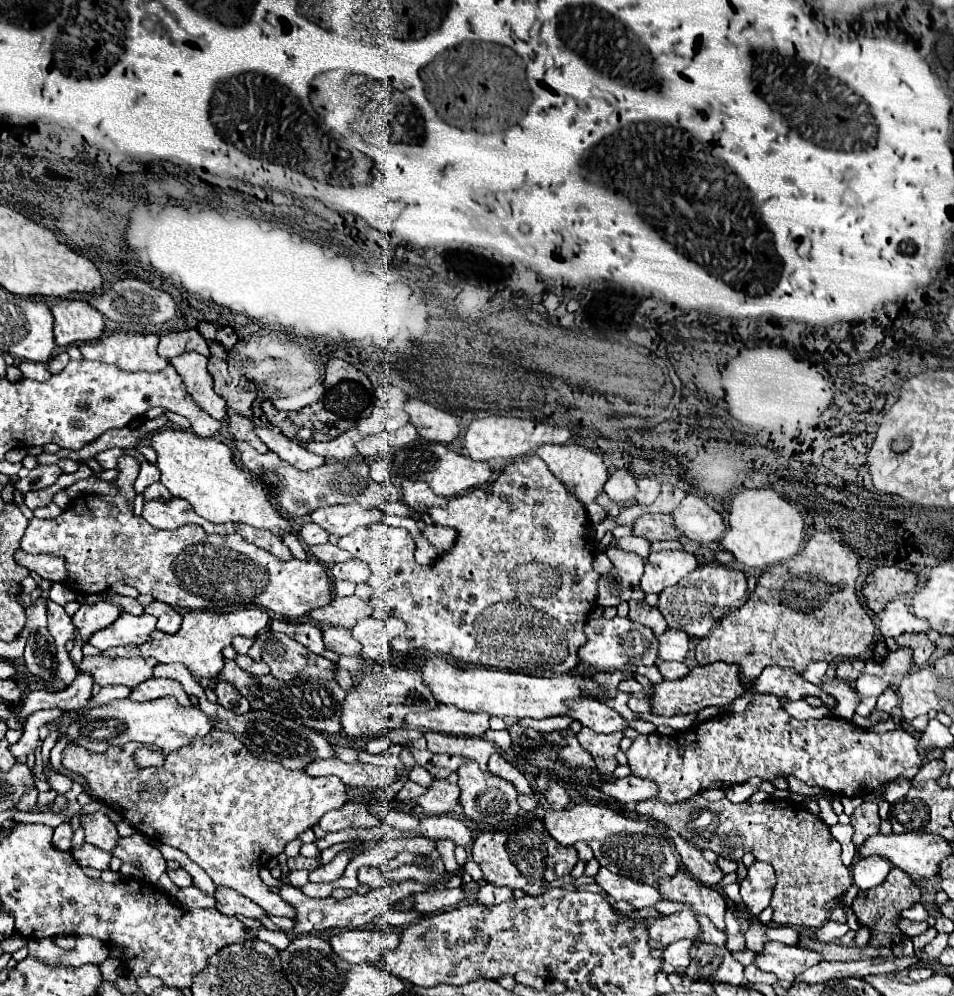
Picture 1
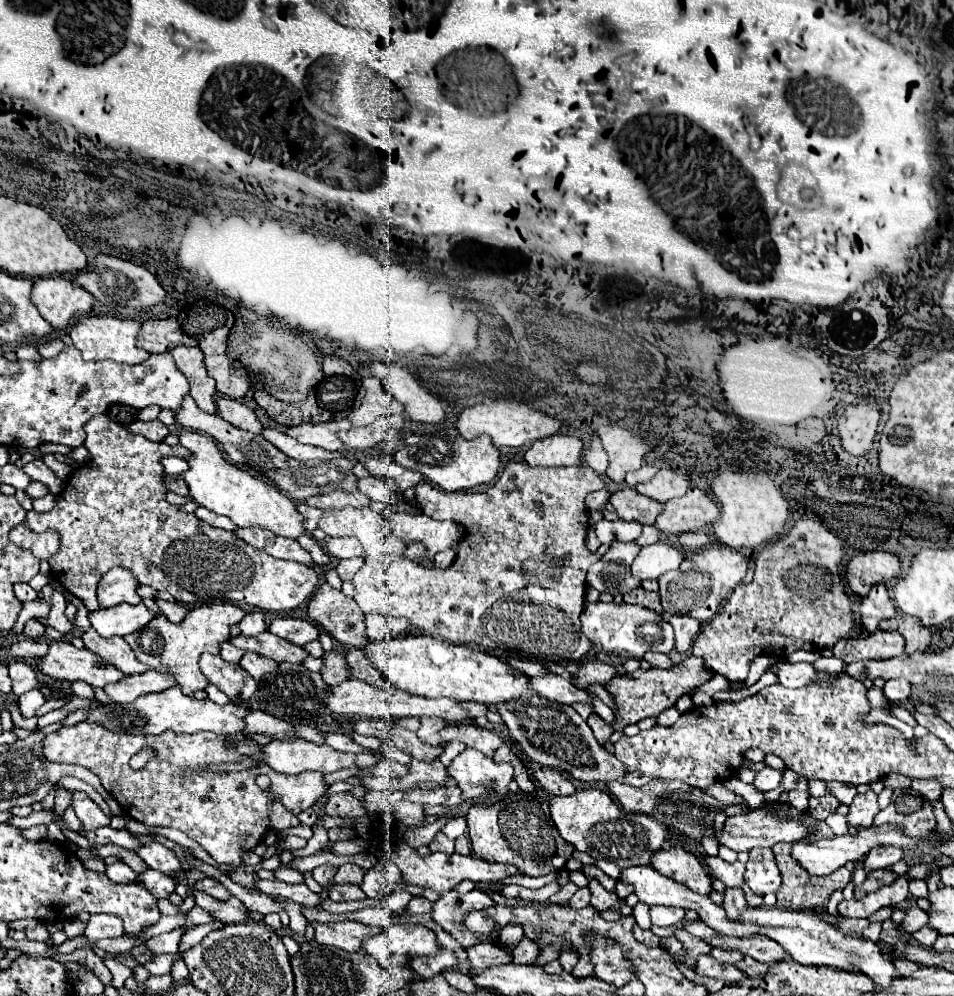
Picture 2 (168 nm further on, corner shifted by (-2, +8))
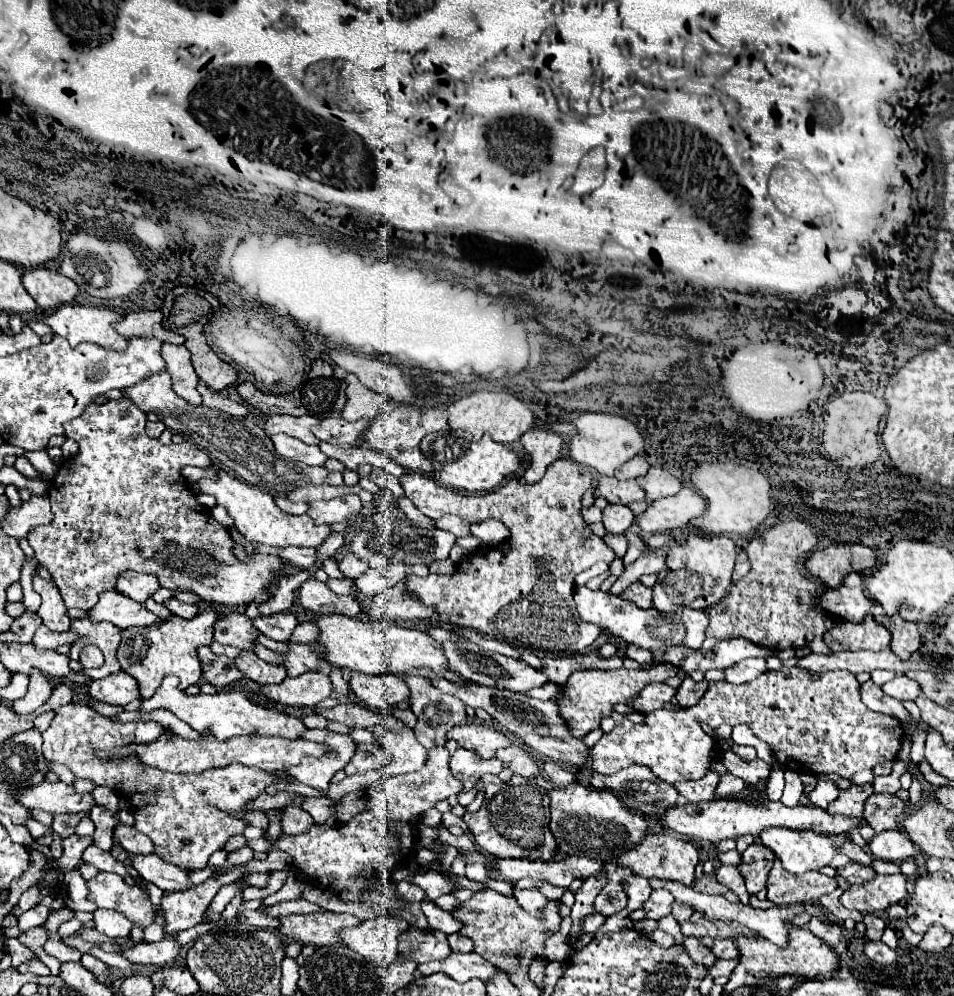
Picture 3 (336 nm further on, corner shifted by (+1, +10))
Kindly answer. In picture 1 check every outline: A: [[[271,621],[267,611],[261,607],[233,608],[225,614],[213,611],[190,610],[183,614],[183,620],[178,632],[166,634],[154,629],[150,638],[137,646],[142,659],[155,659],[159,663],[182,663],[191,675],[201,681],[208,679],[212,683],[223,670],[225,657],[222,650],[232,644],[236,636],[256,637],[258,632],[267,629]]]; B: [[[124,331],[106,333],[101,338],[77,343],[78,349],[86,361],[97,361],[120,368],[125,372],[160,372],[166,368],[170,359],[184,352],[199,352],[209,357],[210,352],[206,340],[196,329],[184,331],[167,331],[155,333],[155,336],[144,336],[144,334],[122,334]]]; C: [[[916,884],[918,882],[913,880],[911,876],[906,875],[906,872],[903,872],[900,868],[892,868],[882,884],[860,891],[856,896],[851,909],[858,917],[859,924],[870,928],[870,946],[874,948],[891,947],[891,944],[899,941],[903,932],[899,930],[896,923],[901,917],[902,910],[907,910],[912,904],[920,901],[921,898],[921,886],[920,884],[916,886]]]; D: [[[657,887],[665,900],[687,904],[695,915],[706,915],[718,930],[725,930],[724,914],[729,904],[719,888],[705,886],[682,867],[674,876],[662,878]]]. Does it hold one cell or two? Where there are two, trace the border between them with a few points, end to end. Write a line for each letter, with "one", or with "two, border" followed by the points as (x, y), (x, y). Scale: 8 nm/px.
A: one
B: two, border (159, 334), (155, 349), (168, 361)
C: one
D: one

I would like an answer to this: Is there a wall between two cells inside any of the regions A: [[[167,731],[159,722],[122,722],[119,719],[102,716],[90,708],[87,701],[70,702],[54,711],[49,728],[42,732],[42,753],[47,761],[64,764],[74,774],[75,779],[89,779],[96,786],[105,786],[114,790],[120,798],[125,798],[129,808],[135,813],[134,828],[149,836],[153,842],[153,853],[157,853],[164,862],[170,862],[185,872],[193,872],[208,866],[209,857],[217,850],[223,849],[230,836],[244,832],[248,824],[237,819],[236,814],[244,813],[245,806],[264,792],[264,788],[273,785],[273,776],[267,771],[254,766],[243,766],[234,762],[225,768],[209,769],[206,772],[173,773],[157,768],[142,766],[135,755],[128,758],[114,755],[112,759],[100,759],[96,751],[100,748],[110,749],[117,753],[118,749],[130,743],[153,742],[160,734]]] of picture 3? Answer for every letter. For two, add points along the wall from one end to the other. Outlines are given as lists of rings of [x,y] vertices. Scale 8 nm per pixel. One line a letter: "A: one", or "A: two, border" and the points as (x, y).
A: one

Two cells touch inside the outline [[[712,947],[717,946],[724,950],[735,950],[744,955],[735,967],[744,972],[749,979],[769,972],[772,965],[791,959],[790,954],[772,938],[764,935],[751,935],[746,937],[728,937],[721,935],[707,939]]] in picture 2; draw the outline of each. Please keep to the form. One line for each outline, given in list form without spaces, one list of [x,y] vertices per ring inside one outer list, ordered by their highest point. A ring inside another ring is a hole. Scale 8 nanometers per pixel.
[[[721,935],[707,939],[712,947],[717,946],[724,950],[735,950],[744,956],[766,965],[775,965],[784,960],[791,959],[790,954],[772,938],[764,935],[751,935],[746,937],[728,937]]]
[[[744,956],[744,959],[739,961],[735,967],[741,972],[744,972],[749,979],[764,975],[769,972],[769,968],[771,968],[770,965],[753,960],[752,957],[749,956]]]

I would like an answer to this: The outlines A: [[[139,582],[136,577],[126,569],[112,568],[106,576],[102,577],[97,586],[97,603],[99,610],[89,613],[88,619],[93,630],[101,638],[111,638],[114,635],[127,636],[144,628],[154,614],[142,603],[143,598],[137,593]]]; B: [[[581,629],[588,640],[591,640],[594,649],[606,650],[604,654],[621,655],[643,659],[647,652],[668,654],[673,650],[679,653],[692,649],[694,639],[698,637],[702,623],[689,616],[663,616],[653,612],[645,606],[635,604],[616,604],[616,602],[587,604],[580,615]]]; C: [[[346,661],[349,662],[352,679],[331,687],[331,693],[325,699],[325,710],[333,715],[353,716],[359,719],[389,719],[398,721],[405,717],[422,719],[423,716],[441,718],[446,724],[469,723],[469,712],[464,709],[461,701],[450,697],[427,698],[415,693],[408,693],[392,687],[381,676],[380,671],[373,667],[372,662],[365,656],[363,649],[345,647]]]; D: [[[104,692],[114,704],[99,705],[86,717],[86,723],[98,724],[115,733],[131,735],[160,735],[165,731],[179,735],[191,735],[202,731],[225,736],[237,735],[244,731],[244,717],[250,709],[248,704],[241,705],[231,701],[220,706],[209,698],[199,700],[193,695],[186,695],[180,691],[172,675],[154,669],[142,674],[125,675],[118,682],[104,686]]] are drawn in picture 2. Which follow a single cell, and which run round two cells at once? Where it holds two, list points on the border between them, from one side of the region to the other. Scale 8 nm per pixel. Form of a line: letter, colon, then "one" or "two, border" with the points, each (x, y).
A: two, border (141, 603), (123, 602), (111, 607), (99, 608)
B: two, border (666, 616), (666, 620), (671, 625), (674, 647)
C: two, border (352, 678), (362, 679), (373, 686), (382, 688), (390, 686)
D: two, border (177, 685), (161, 691), (142, 694), (127, 703), (114, 703)

